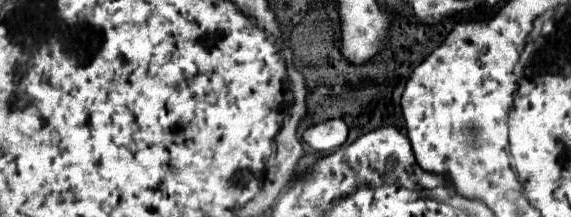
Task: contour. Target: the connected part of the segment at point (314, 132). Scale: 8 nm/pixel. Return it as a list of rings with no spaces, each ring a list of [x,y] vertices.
[[[331,118],[309,126],[303,132],[303,142],[317,152],[333,152],[347,140],[347,124],[341,118]]]

